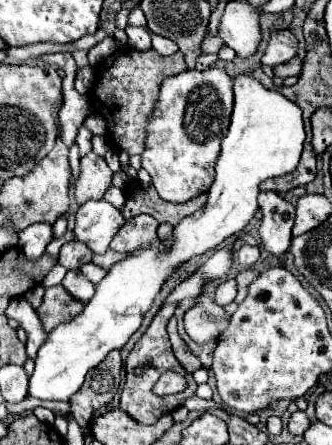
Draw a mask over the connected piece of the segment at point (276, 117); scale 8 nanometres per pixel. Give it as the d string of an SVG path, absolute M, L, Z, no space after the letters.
M238 75L234 79L232 123L222 141L208 201L196 213L184 217L172 229L170 239L158 239L152 247L136 249L124 261L114 263L106 277L96 283L96 293L84 305L82 313L48 333L46 341L38 349L28 395L48 401L68 401L70 395L74 395L84 383L88 369L100 365L110 351L122 349L138 331L162 285L180 265L218 247L224 239L236 235L250 223L258 211L258 185L268 177L294 171L300 161L302 145L304 125L300 107L278 91L262 87L262 83L250 75Z

